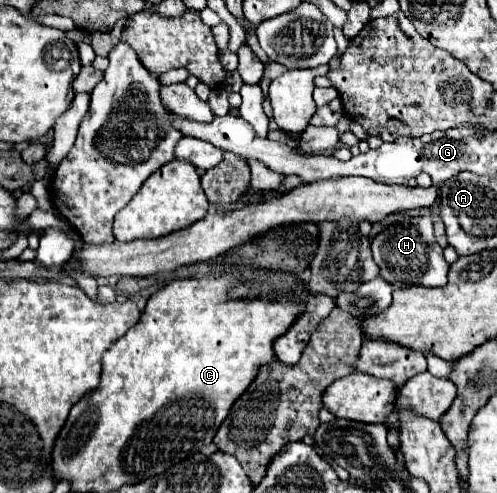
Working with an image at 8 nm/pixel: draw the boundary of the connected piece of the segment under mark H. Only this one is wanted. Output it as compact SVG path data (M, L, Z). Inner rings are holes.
M414 218L388 226L372 240L372 256L380 266L380 276L394 288L404 286L446 286L448 262L444 260L442 246L434 238L434 226L430 218Z

